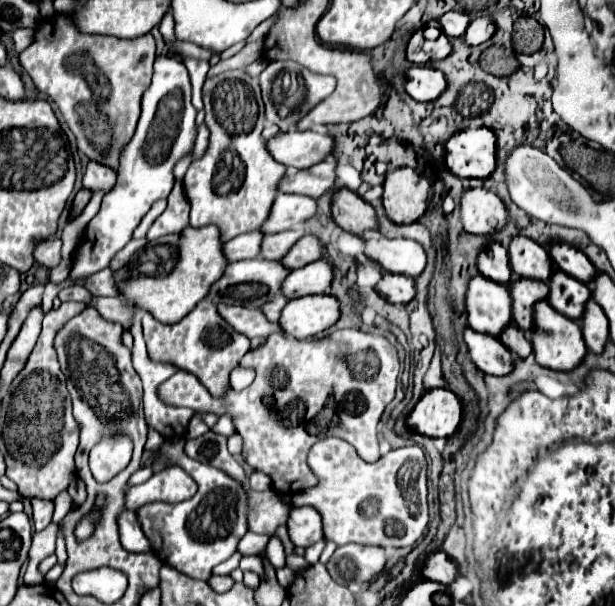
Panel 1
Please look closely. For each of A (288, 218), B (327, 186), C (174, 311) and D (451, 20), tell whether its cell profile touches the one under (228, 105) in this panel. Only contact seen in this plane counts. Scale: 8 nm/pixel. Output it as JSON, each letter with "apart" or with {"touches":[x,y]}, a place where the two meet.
{"A":{"touches":[270,210]},"B":{"touches":[282,180]},"C":{"touches":[210,224]},"D":"apart"}

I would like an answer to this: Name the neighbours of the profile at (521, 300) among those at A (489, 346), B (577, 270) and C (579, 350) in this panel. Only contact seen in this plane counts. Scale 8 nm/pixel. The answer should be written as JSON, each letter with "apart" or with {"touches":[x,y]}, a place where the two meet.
{"A":"apart","B":"apart","C":{"touches":[534,313]}}

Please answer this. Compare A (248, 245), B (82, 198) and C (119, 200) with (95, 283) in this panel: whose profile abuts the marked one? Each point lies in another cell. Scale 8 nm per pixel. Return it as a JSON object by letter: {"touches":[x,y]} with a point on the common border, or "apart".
{"A":"apart","B":"apart","C":{"touches":[98,272]}}

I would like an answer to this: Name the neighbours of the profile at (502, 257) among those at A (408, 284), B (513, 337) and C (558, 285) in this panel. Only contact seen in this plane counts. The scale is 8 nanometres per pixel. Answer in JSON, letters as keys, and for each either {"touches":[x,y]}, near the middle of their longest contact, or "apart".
{"A":"apart","B":"apart","C":"apart"}

